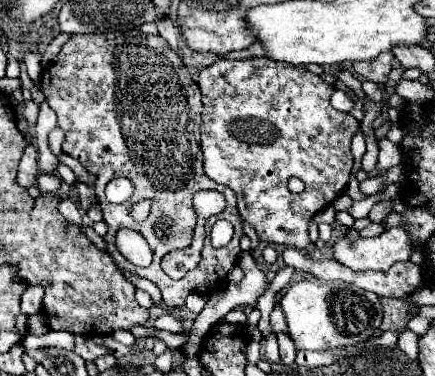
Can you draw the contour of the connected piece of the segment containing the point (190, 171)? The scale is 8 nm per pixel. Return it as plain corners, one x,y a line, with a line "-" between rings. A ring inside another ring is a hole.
135,29
131,39
129,35
121,33
71,35
57,61
43,69
41,89
49,107
57,113
57,123
65,133
63,153
75,157
89,173
97,175
95,195
101,205
103,219
109,225
105,241
115,263
121,269
153,281
161,289
163,301
171,307
185,305
187,293
209,295
211,291
227,285
227,271
237,261
241,251
239,239
243,237
237,199
229,187
213,183
213,179
209,179
203,171
201,91
169,43
159,35
145,35
139,29
-
113,177
127,177
135,185
133,197
121,205
109,203
103,195
105,185
-
201,189
215,189
223,193
227,207
209,217
205,223
205,247
201,251
199,265
183,279
175,281
163,275
159,263
163,255
171,253
173,249
185,249
191,245
193,225
197,221
191,199
-
143,199
153,199
151,213
145,221
135,221
131,207
-
159,217
171,217
175,221
173,225
177,225
171,227
171,237
167,241
157,239
151,229
-
219,219
229,221
235,227
235,235
225,247
215,249
209,243
209,233
-
119,229
133,229
147,239
149,247
153,249
153,263
149,267
137,267
119,253
115,245
115,233

